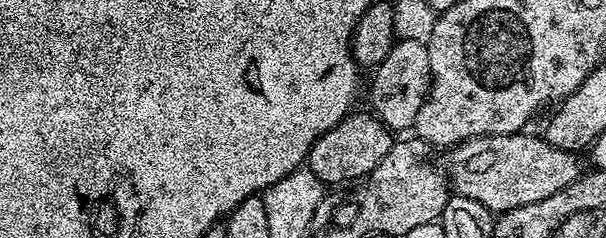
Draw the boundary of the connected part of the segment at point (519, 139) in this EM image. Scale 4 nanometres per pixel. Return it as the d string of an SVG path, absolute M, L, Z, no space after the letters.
M528 133L487 134L457 142L447 151L446 177L451 189L502 215L507 210L522 208L522 204L546 200L546 196L554 196L554 192L580 178L582 165L573 151L552 146L543 137Z

